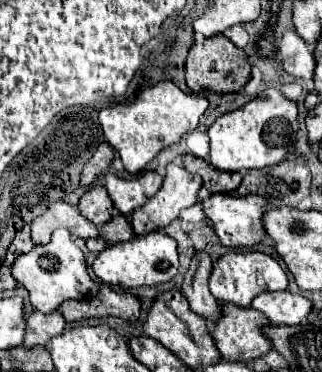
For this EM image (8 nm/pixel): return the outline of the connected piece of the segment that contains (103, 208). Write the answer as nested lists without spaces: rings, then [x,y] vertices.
[[[95,186],[95,188],[87,190],[81,196],[77,208],[87,220],[91,220],[97,226],[103,226],[113,216],[113,202],[111,202],[105,186]]]

